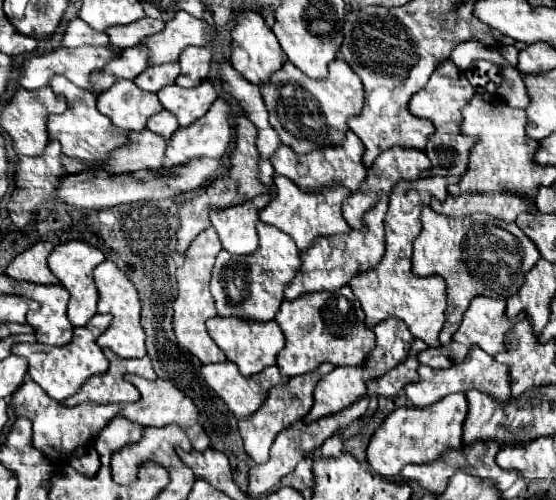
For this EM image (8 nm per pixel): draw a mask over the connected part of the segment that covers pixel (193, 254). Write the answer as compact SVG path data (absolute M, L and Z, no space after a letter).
M214 227L204 229L186 249L184 257L184 265L176 271L176 279L178 279L178 297L174 301L174 331L178 337L178 343L192 351L192 355L196 355L202 363L220 363L226 361L224 351L214 343L214 339L208 335L206 331L206 319L210 319L212 315L216 315L216 307L214 307L214 299L210 295L208 283L212 277L212 267L216 261L216 255L220 253L222 243L218 239L218 233Z

